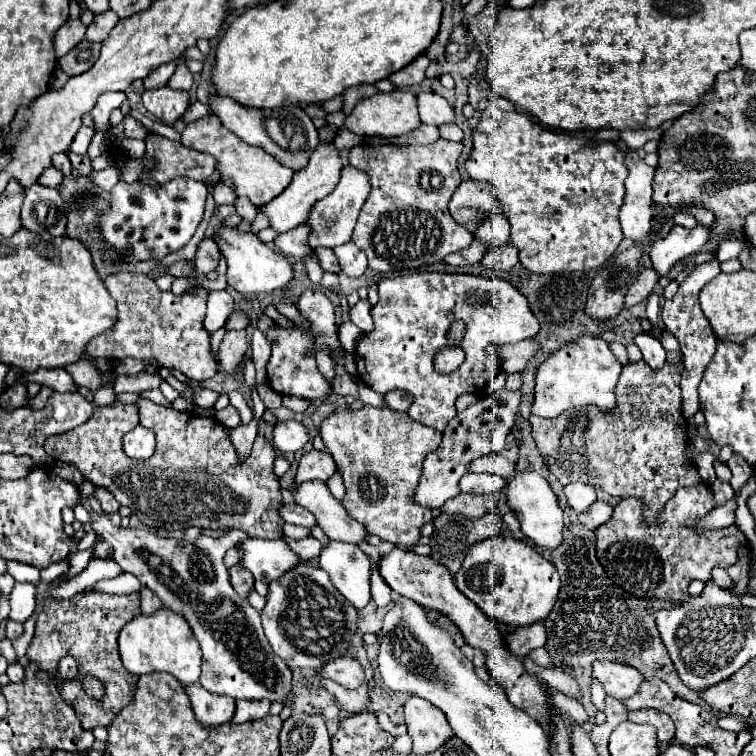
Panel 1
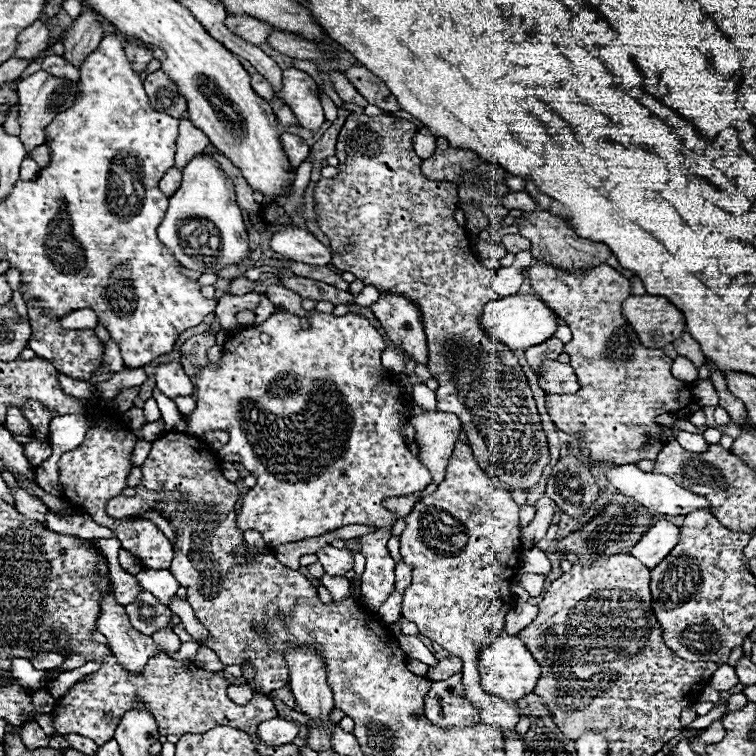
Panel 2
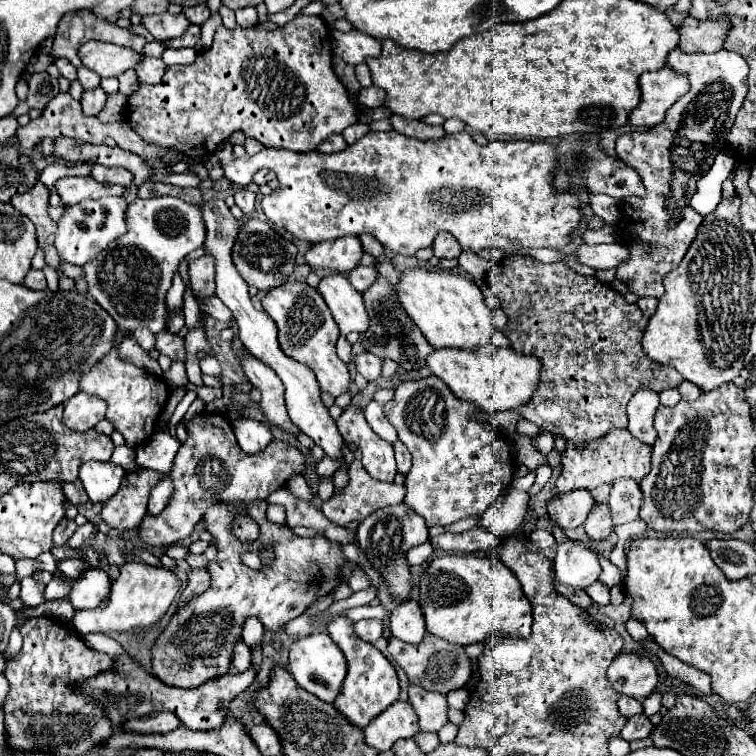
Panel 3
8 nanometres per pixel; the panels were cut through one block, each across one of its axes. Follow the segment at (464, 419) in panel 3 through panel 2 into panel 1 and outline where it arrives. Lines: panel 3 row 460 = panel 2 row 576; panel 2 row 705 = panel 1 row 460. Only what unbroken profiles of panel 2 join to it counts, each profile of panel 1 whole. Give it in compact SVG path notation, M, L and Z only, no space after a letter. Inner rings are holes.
M488 454L488 456L482 456L480 460L474 460L470 466L468 466L470 472L476 472L476 474L498 474L498 476L508 476L514 472L514 462L510 462L508 458L500 456L500 454Z

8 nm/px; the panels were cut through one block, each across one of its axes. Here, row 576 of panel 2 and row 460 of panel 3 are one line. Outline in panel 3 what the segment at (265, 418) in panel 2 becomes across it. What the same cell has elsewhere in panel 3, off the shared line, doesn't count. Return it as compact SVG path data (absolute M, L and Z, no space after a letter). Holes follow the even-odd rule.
M356 406L344 408L342 416L336 420L338 430L346 444L356 444L356 448L362 452L362 464L366 472L374 480L392 482L396 476L396 462L394 462L394 448L390 444L384 444L364 420L364 412Z

